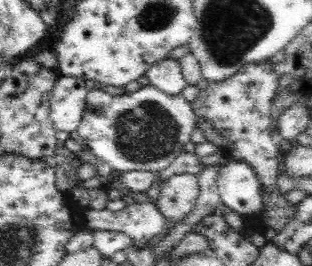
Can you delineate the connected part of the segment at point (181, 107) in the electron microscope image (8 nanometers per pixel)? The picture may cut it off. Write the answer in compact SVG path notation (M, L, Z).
M148 84L113 96L103 90L88 91L83 119L76 129L86 145L113 171L163 171L189 143L196 119L182 94L169 95Z

